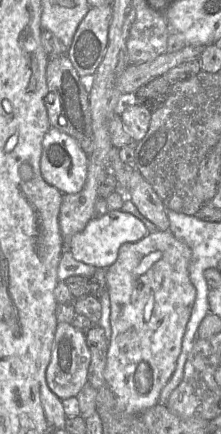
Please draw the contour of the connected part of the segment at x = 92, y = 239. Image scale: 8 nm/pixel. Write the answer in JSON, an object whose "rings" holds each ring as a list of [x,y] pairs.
{"rings":[[[121,210],[108,211],[101,218],[92,218],[82,232],[72,237],[66,250],[80,262],[107,270],[116,262],[119,248],[123,244],[137,242],[148,234],[144,223],[134,215]]]}

